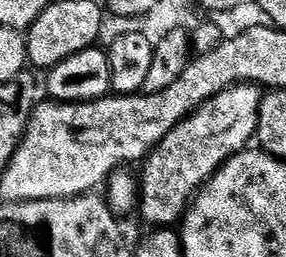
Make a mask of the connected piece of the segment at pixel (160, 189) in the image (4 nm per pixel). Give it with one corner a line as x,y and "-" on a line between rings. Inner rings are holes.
234,83
229,87
221,88
209,99
203,100
189,116
179,120
146,153
140,165
142,166
142,181
140,177
140,209
142,205
142,217
150,224
150,227
173,226
183,214
191,194
217,169
215,162
219,159
225,159
235,151
241,151
251,144
252,138
258,131
259,100
259,86
253,83

